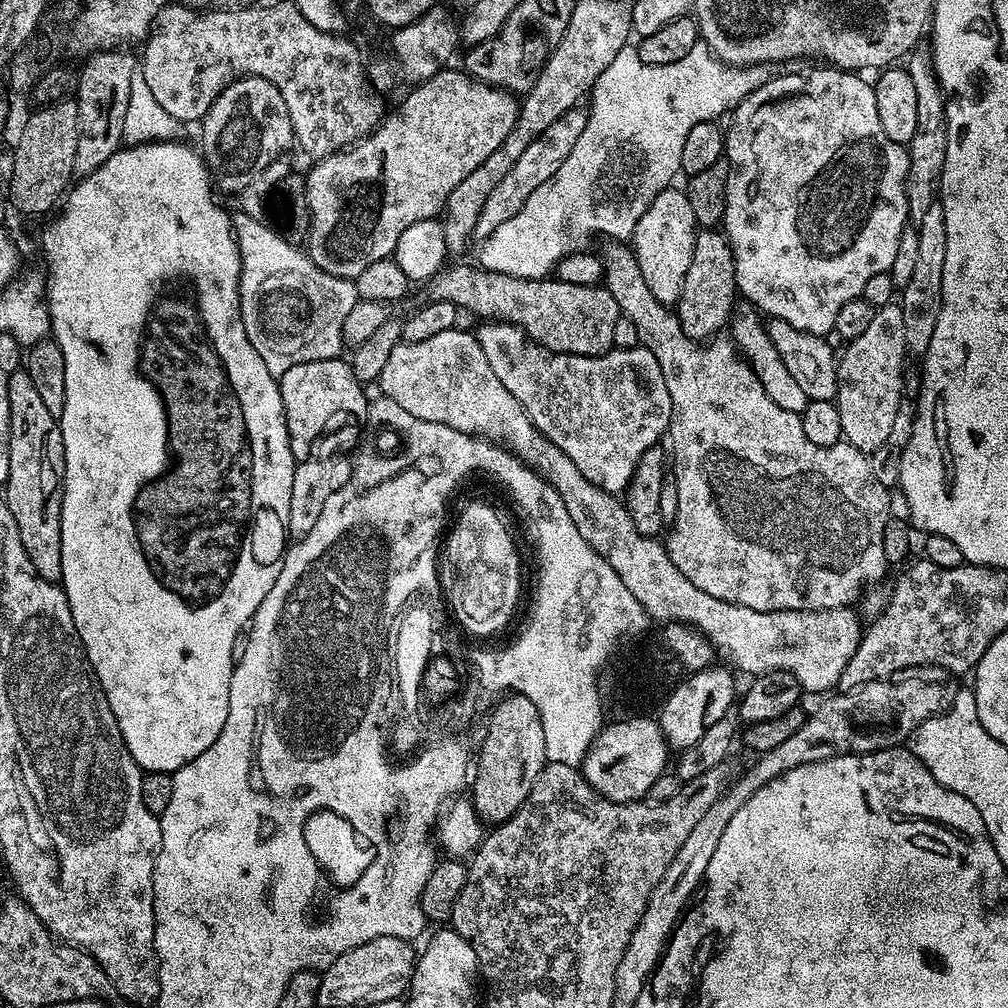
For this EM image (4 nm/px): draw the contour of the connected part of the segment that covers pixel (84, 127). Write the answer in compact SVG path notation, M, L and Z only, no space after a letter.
M123 47L93 52L87 57L84 68L79 69L80 85L74 94L78 106L78 151L74 154L74 173L77 177L89 176L106 158L120 151L124 135L122 122L126 118L126 102L130 98L130 78L137 71L138 60Z

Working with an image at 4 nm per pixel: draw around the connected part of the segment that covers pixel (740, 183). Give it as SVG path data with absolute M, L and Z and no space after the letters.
M816 66L805 76L773 75L735 108L730 116L732 125L726 128L724 151L730 162L730 178L726 182L722 231L734 254L737 293L743 298L745 296L748 299L745 301L765 317L790 322L790 326L815 336L827 337L835 329L838 310L842 310L846 302L863 297L869 278L874 278L874 274L888 273L894 262L894 253L898 250L898 238L902 238L904 229L910 224L906 202L908 150L905 145L895 144L886 138L886 130L882 130L882 121L878 119L875 87L864 79L863 75L831 66Z

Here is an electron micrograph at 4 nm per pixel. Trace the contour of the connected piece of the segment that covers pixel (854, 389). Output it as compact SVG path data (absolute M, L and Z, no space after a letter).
M899 303L876 309L874 322L858 338L847 341L845 348L848 349L839 353L836 365L838 386L834 401L838 414L842 414L843 439L860 452L873 454L891 438L900 412L900 395L906 391L904 356L908 347Z

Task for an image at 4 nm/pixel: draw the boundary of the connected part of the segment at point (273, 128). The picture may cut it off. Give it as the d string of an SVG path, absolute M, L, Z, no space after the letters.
M242 76L226 85L222 94L214 98L199 128L199 151L221 193L243 193L244 188L270 166L270 162L285 155L289 151L287 148L294 144L290 110L286 110L286 101L278 86L257 76Z

